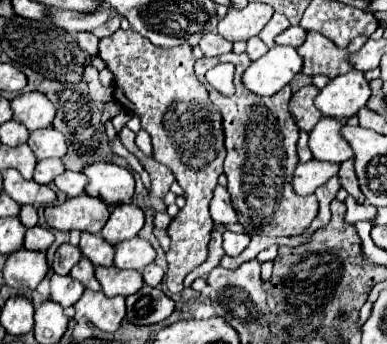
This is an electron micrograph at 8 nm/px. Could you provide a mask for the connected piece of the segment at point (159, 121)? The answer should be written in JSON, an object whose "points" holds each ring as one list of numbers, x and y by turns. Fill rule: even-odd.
{"points":[[133,28,129,30,117,30,115,34,101,38,99,40,99,56,107,62,107,68,113,70,115,74,115,100,137,114,141,118,141,128,149,132,153,138,153,158,165,166,171,168,175,174,179,186,185,192,185,208,179,210,179,214,171,220,167,234,171,238,171,250,167,252,167,286,173,294,179,294,183,290,183,280,185,276,199,264,205,262,207,258,207,246,211,240,211,230,213,230,213,218,209,216,209,202,213,198,213,190,217,186,217,178,223,174,223,160,225,160,225,144,223,144,223,126,221,126,221,112,217,106,209,100,209,92,205,86,197,80,193,72,195,58,191,54,189,44,181,44,177,48,159,48,149,44,145,36,139,36]]}

